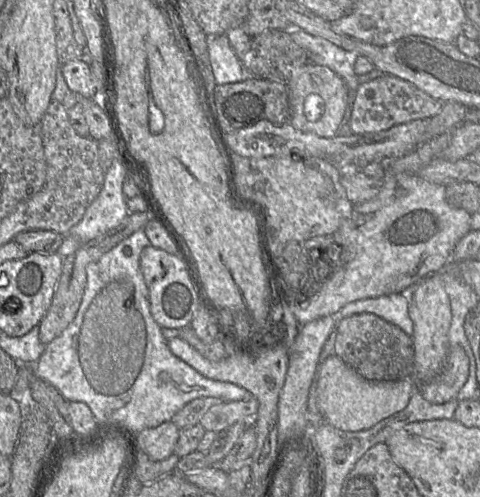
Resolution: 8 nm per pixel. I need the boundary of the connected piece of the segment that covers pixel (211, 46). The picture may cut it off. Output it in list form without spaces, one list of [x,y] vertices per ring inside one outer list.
[[[226,34],[207,36],[207,46],[212,71],[218,85],[242,82],[252,77],[236,56]]]

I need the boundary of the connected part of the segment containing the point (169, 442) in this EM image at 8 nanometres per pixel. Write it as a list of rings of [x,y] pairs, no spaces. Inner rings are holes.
[[[171,420],[145,428],[137,433],[139,450],[154,460],[164,460],[175,452],[179,434],[180,429]]]

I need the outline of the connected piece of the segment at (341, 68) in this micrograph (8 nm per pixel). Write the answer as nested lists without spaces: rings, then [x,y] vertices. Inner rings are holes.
[[[289,25],[284,30],[290,33],[297,45],[311,54],[313,64],[327,66],[343,79],[348,90],[348,106],[343,123],[348,123],[350,126],[352,105],[361,84],[354,71],[359,55],[354,51],[343,49],[328,39],[314,36],[297,26]]]

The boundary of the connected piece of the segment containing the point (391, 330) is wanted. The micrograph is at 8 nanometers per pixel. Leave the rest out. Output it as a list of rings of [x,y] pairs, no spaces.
[[[370,313],[343,318],[337,322],[334,354],[369,382],[411,378],[414,365],[412,337],[396,325]]]

